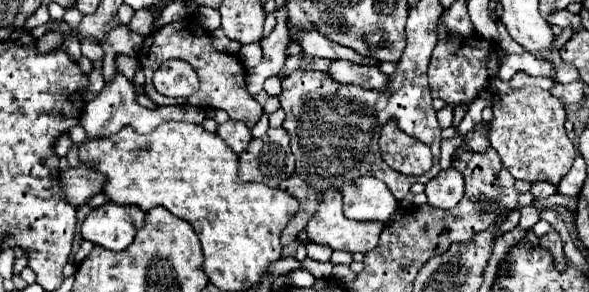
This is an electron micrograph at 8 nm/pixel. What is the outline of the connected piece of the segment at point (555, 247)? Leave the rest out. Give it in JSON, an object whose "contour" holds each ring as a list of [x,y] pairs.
{"contour":[[[550,230],[548,234],[544,234],[544,236],[540,238],[540,246],[552,252],[556,266],[562,270],[564,264],[566,264],[566,258],[564,258],[564,252],[562,252],[562,242],[560,242],[558,232],[556,232],[556,230]]]}

